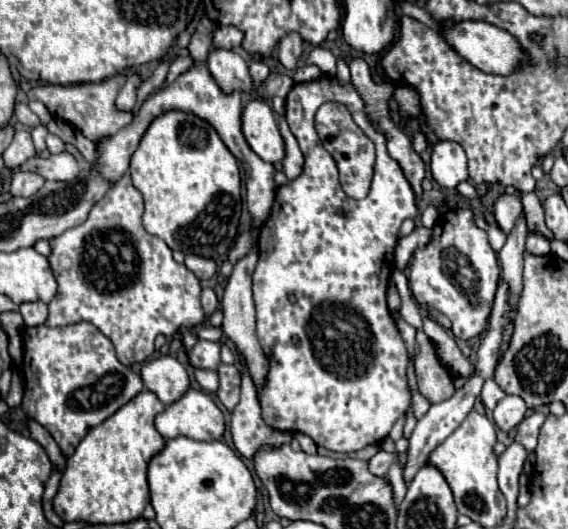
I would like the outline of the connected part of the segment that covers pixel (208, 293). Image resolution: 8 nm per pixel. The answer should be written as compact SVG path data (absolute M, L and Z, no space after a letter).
M203 288L203 294L201 294L201 304L203 304L203 310L205 314L213 314L217 310L217 296L211 288Z

